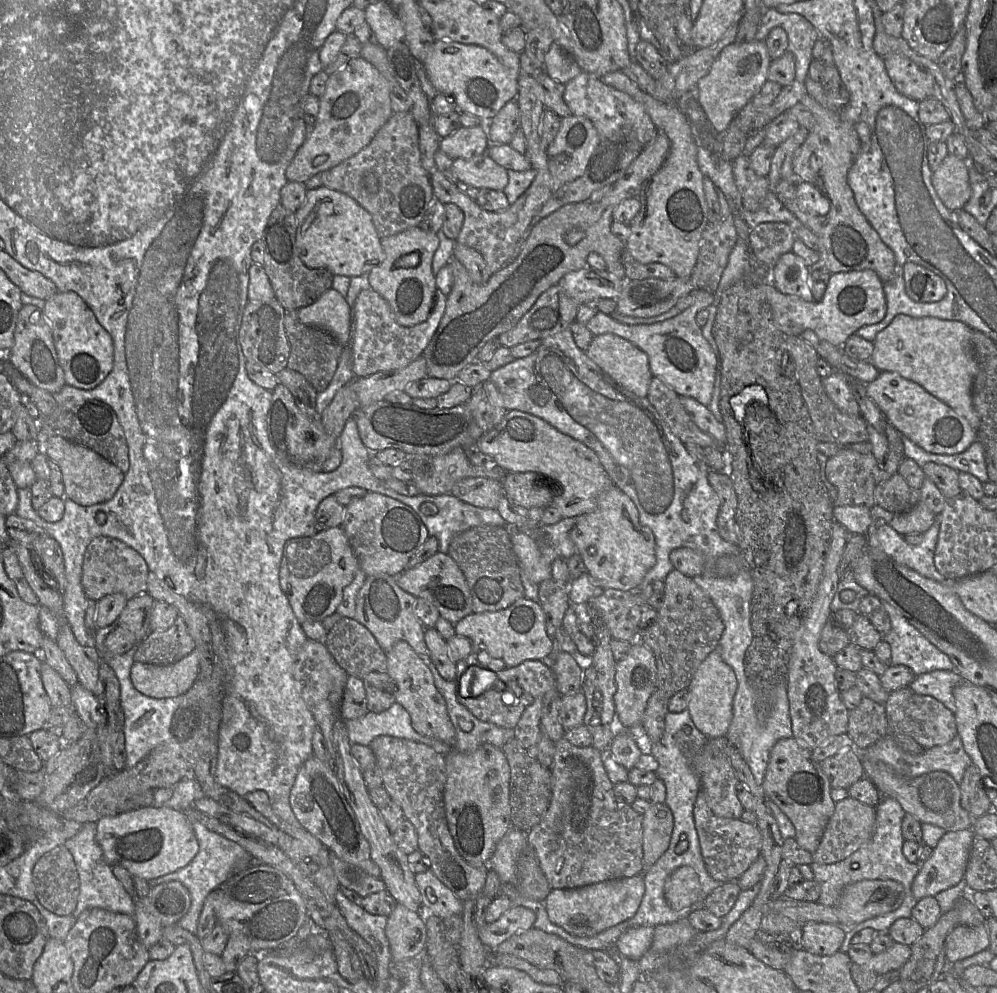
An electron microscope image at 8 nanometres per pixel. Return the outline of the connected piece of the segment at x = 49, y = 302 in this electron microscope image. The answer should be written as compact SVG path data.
M57 292L45 300L42 311L52 328L66 384L85 390L97 387L113 368L114 348L111 335L100 325L94 312L76 292Z

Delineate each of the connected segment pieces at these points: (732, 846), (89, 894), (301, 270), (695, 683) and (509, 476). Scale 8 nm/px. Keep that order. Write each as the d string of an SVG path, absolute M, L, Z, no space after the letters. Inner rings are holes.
M701 790L695 800L693 815L701 855L713 879L721 882L737 880L760 856L762 838L757 826L742 819L716 816L707 805Z
M88 822L82 824L80 831L67 840L64 845L74 858L80 879L80 894L72 916L78 917L88 908L101 908L133 916L135 903L132 897L114 876L112 867L104 861L102 849L97 841L97 823Z
M279 204L271 213L263 233L265 261L263 268L269 278L275 298L285 310L298 311L314 303L332 288L333 274L324 268L309 268L299 258L296 246L297 221L295 212Z
M718 647L701 663L687 688L688 710L696 727L707 738L718 738L727 734L732 719L733 699L737 690L734 670L721 657Z
M535 472L507 473L501 481L504 495L512 504L526 509L548 507L553 503L555 495L561 494L562 485L556 481L560 489L555 488L555 485L551 486L549 482L553 483L553 481L541 474Z

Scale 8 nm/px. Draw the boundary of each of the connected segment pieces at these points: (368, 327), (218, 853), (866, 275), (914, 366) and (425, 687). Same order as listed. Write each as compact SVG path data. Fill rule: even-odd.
M372 288L362 290L352 308L351 340L344 346L351 349L355 377L403 368L421 357L444 315L447 295L437 288L433 299L433 310L425 321L403 326L395 320L389 304L379 293Z
M193 821L192 825L200 846L199 852L194 859L187 866L167 875L149 880L148 883L150 887L153 887L164 882L179 881L187 888L191 896L191 906L178 924L183 929L196 934L198 920L208 894L218 888L222 883L226 882L240 869L251 866L253 864L252 860L254 859L238 843L216 832L210 831L197 821Z
M864 270L832 274L820 301L808 302L798 296L784 294L768 284L763 284L763 290L775 323L785 336L800 336L805 330L812 330L820 339L842 347L858 329L876 324L884 318L887 307L883 285L874 271Z
M897 315L876 335L871 363L880 372L896 372L919 384L977 431L980 419L973 407L972 388L978 373L978 363L971 342L972 332L972 328L960 321Z
M406 641L396 642L387 652L387 673L395 684L395 702L410 714L414 730L423 736L452 744L456 730L448 715L446 701L435 686L430 668Z

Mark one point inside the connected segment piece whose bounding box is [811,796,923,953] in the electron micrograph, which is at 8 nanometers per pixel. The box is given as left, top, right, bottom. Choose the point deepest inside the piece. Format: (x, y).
(882, 858)

